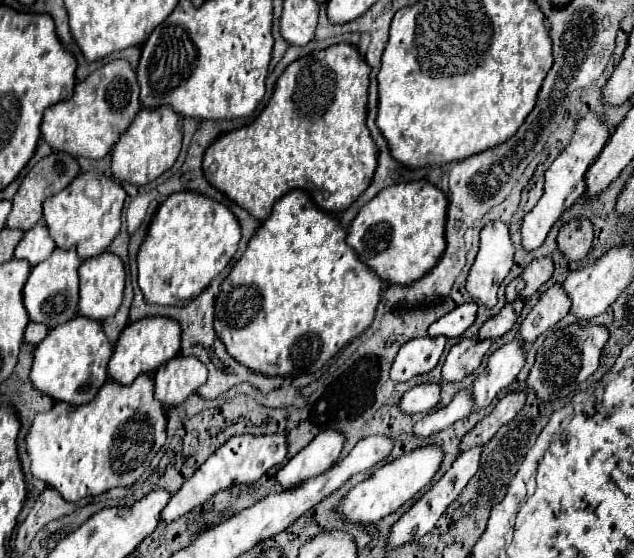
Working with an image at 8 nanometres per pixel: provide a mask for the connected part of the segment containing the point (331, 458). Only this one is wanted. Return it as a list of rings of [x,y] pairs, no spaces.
[[[326,429],[322,431],[310,445],[306,445],[294,459],[290,459],[282,469],[276,473],[276,485],[280,491],[292,491],[328,471],[340,457],[344,445],[344,435]]]

